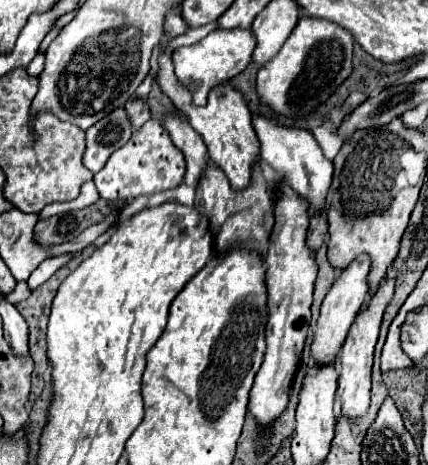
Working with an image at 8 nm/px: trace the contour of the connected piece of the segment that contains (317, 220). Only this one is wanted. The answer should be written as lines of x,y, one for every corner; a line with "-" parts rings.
311,215
311,223
309,223
309,231
307,231
307,245
309,245
311,253
315,253
323,245
325,233
327,233
325,215

